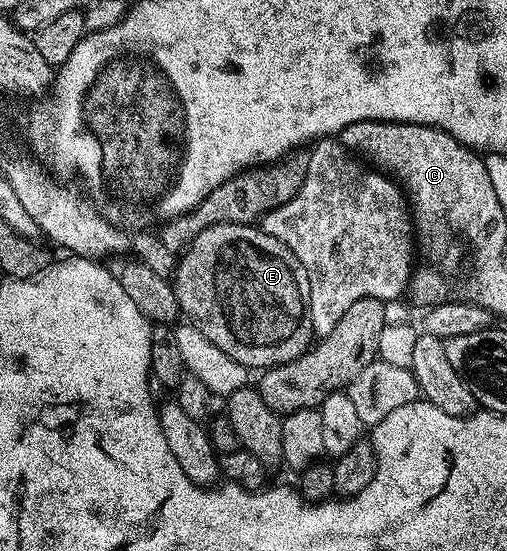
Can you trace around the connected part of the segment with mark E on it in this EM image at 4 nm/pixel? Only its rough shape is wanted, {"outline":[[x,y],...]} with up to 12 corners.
{"outline":[[199,231],[184,320],[249,371],[314,344],[307,271],[275,235]]}

